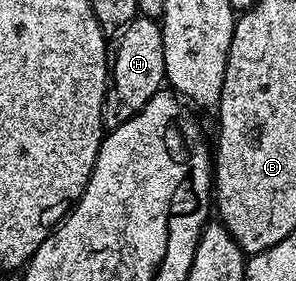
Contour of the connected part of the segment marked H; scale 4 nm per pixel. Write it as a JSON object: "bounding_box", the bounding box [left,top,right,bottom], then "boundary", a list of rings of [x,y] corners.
{"bounding_box":[102,16,166,130],"boundary":[[[137,16],[132,24],[117,34],[118,46],[113,46],[108,61],[106,102],[102,108],[102,123],[107,130],[120,127],[132,119],[163,88],[166,81],[164,67],[164,39],[161,24],[153,17]]]}

